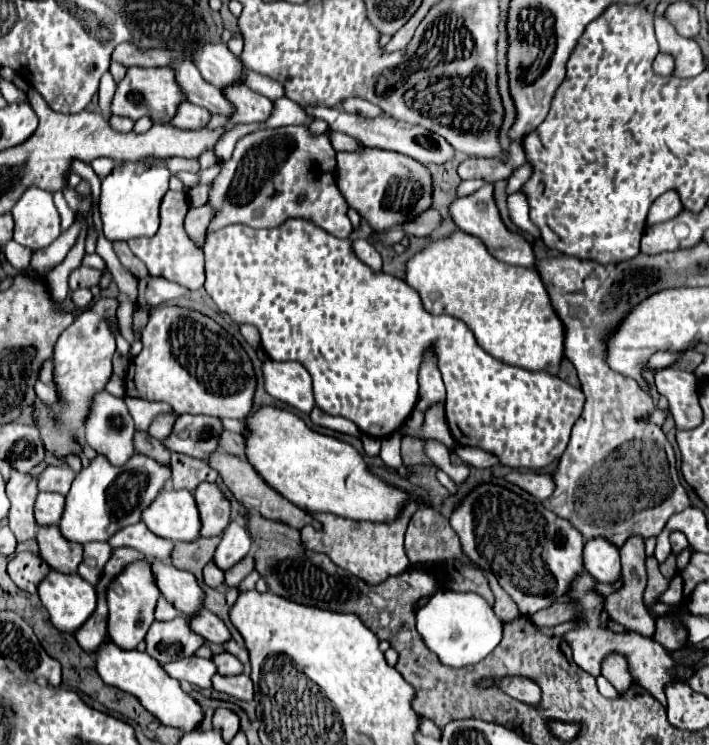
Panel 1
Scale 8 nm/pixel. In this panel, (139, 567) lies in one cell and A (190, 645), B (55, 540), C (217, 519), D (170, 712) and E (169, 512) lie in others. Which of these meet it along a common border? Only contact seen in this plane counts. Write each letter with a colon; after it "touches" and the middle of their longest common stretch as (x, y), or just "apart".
A: touches (148, 630)
B: apart
C: apart
D: touches (120, 645)
E: apart

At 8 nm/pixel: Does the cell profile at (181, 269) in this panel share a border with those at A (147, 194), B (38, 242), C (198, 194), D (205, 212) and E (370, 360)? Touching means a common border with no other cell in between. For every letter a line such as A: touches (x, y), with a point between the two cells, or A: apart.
A: touches (158, 224)
B: apart
C: touches (186, 200)
D: touches (184, 217)
E: touches (204, 266)

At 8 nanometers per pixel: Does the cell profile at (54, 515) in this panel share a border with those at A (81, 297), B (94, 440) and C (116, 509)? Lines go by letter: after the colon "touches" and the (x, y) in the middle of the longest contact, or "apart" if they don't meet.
A: apart
B: apart
C: touches (63, 509)

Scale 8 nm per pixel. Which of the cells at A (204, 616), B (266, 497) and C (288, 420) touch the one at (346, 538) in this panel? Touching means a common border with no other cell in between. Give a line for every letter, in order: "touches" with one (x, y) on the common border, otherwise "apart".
A: apart
B: touches (313, 526)
C: touches (367, 520)

